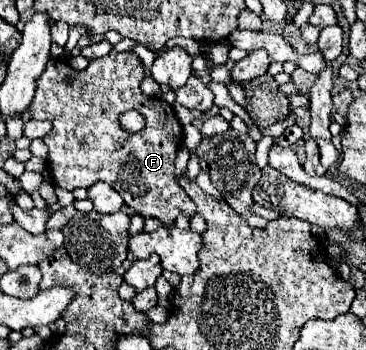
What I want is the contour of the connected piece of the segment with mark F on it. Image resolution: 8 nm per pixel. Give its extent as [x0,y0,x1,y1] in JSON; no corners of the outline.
[30,51,196,225]

